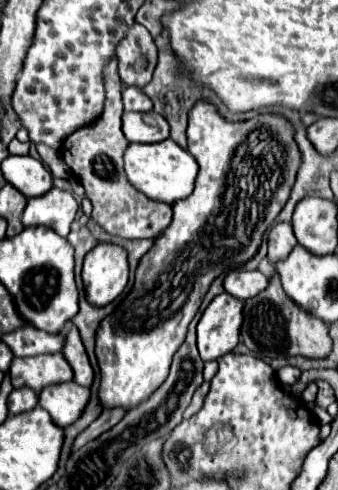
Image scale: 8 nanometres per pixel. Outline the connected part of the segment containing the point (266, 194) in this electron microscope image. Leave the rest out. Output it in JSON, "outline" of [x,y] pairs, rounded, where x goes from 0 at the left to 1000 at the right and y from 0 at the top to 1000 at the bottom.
{"outline":[[[592,210],[562,227],[556,308],[592,337],[574,394],[515,414],[509,455],[462,488],[456,504],[414,529],[414,541],[402,549],[402,565],[414,569],[361,618],[367,655],[302,659],[284,676],[284,729],[302,765],[290,814],[308,835],[361,831],[385,839],[420,818],[432,818],[491,778],[509,729],[544,700],[556,659],[580,643],[621,578],[663,553],[663,541],[645,529],[698,529],[698,545],[710,545],[757,520],[775,496],[781,467],[799,463],[799,455],[817,447],[817,439],[852,410],[876,349],[888,341],[888,308],[870,288],[870,267],[840,239],[757,235],[740,247],[680,251],[657,243],[639,218],[621,210]]]}

